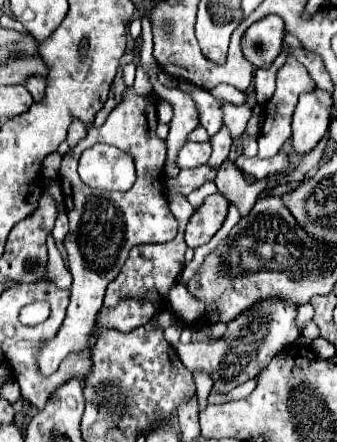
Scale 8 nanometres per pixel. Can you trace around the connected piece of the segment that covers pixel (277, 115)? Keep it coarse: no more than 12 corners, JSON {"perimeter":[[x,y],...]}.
{"perimeter":[[295,58],[277,72],[265,104],[257,158],[273,158],[291,136],[299,94],[315,82]]}

